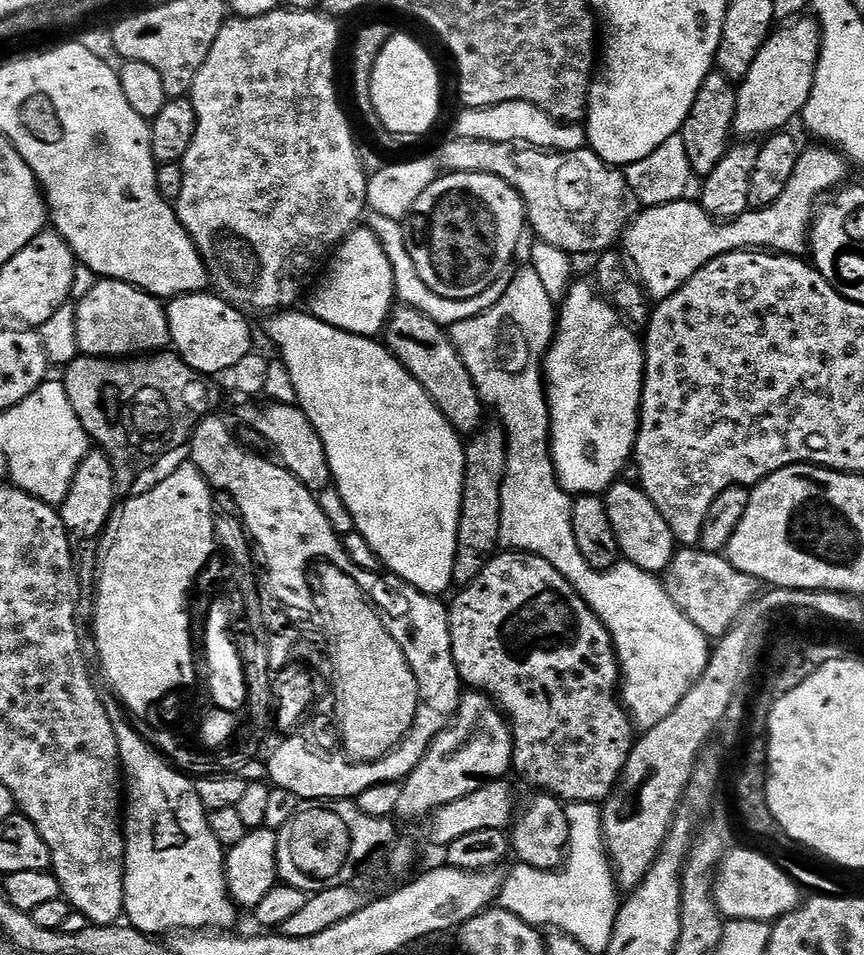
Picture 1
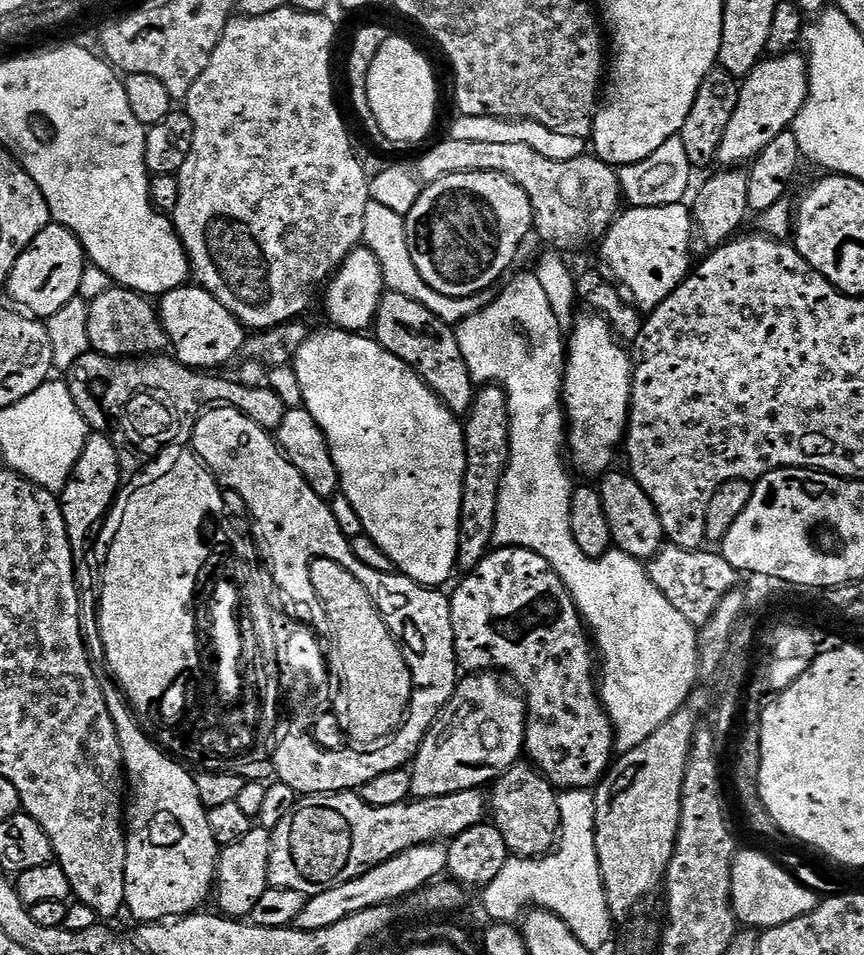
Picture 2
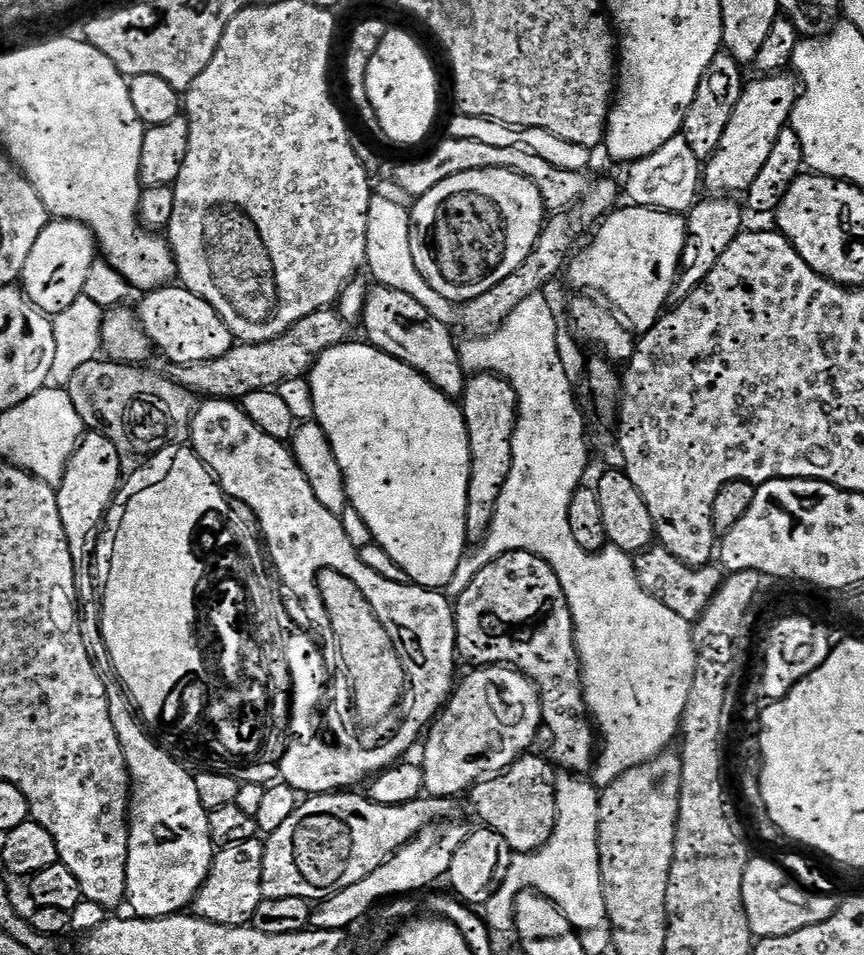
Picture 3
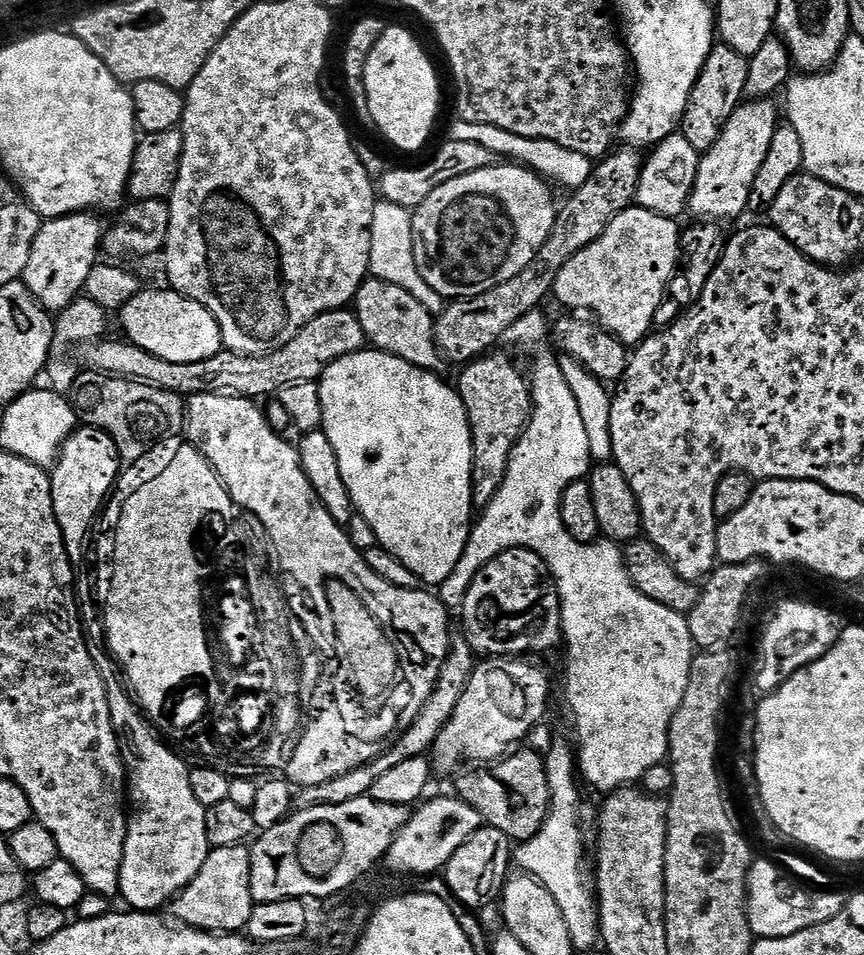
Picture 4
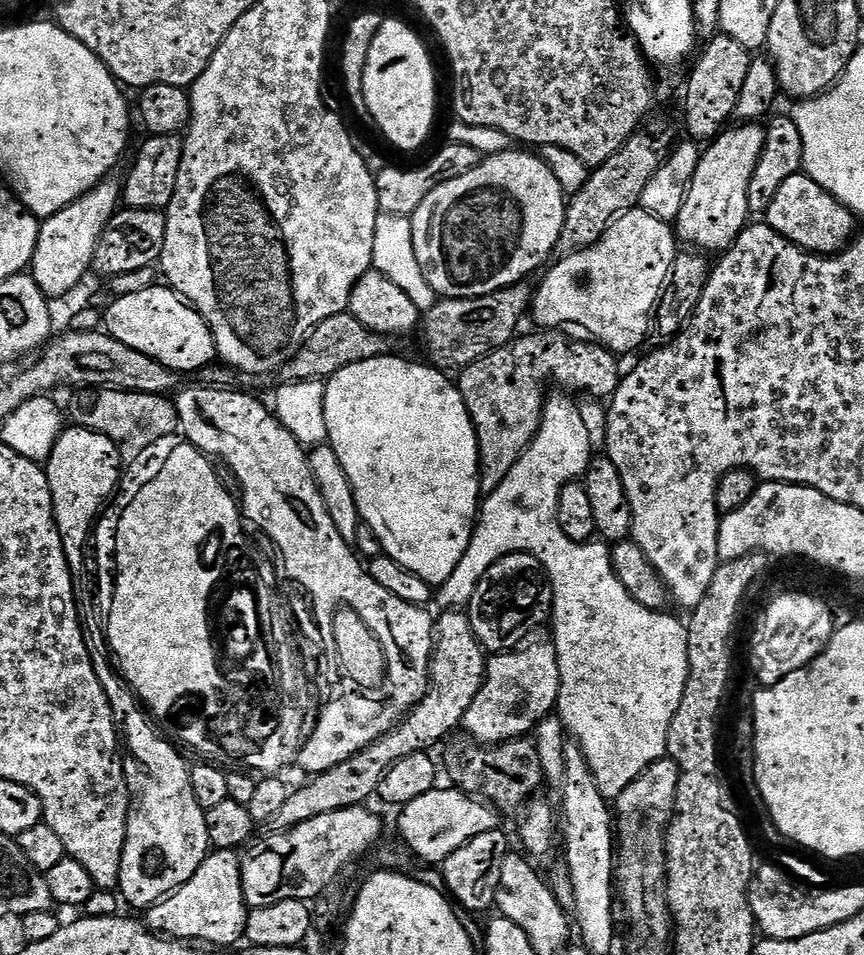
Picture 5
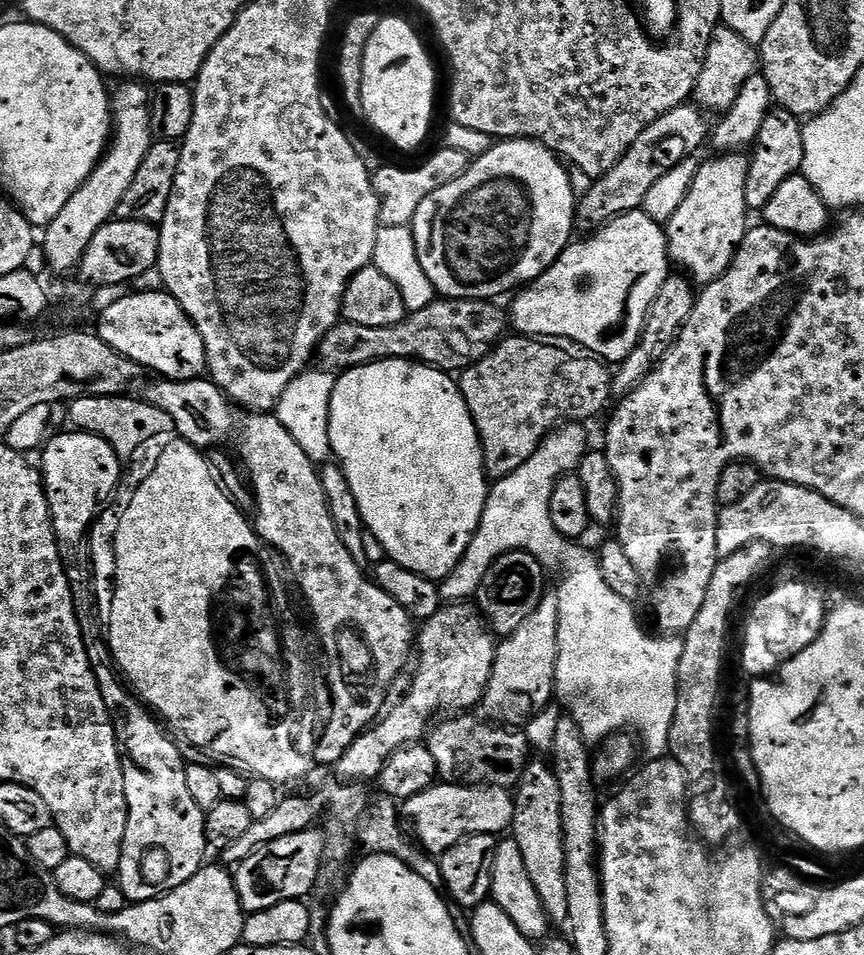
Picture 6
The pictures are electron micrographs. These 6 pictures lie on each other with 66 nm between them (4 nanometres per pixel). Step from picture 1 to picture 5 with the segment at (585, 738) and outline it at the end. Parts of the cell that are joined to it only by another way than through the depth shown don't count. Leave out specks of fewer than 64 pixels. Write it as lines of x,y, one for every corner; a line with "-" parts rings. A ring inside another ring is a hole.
530,554
502,556
482,574
470,602
468,621
485,653
499,654
523,645
535,628
549,623
552,614
552,585
544,567

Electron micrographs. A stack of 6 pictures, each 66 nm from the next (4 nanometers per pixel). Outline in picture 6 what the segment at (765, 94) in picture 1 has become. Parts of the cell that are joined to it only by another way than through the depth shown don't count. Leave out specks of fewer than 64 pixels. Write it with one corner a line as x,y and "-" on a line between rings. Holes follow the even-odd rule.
720,154
717,160
704,160
700,165
698,174
686,194
682,198
682,206
674,210
674,214
666,222
666,235
668,238
668,259
676,264
681,273
687,274
697,285
712,284
723,272
732,265
732,259
744,241
744,235
748,233
750,221
750,209
746,202
746,174
748,173
747,155
744,154

